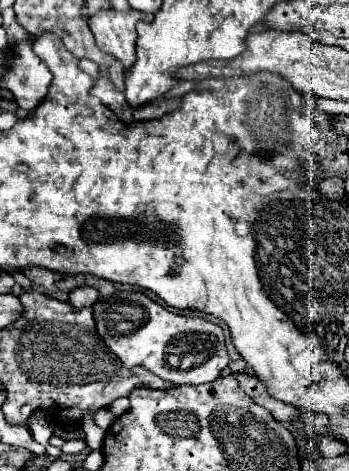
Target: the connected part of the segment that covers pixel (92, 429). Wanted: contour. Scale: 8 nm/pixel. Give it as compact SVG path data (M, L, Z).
M87 413L82 419L82 429L86 435L86 443L91 450L100 450L106 432L95 424L93 416L89 413Z

